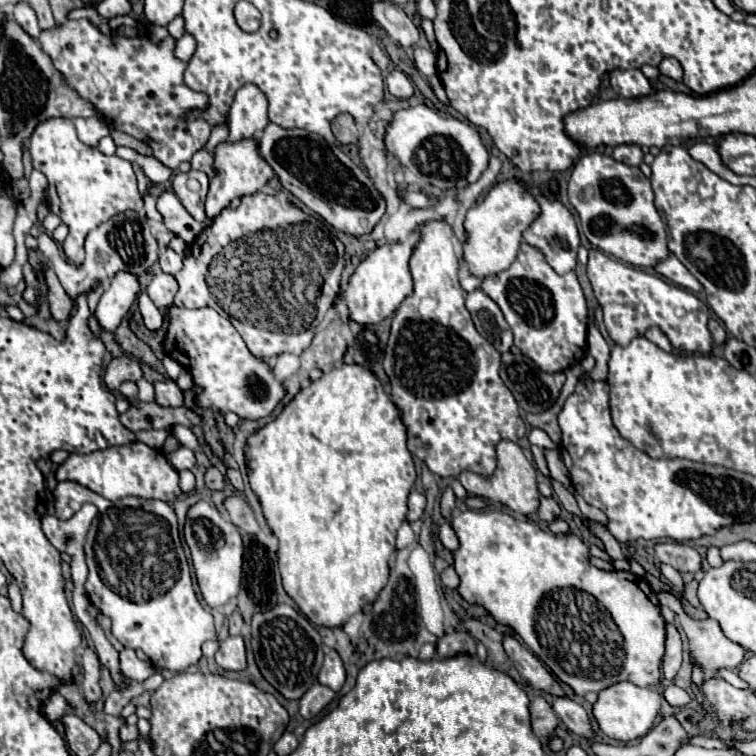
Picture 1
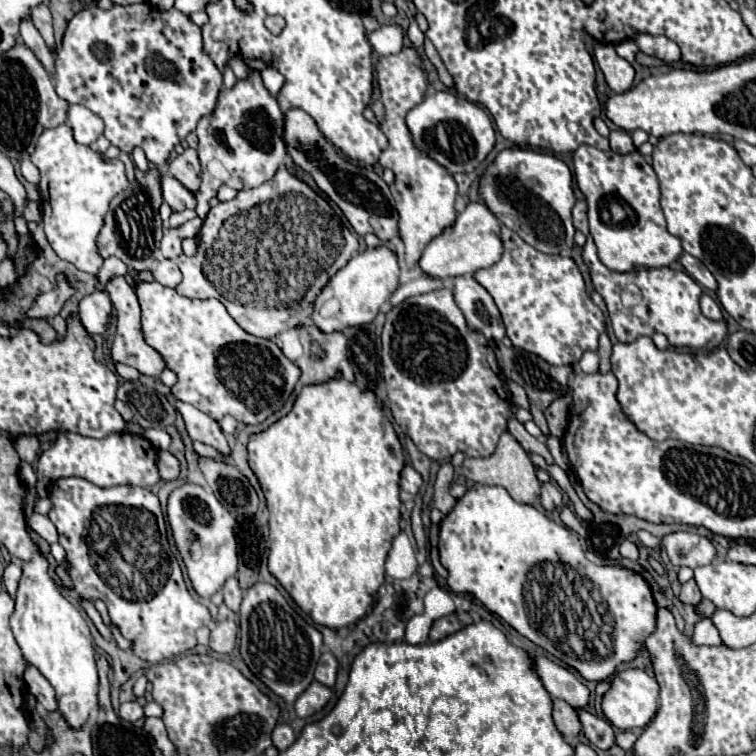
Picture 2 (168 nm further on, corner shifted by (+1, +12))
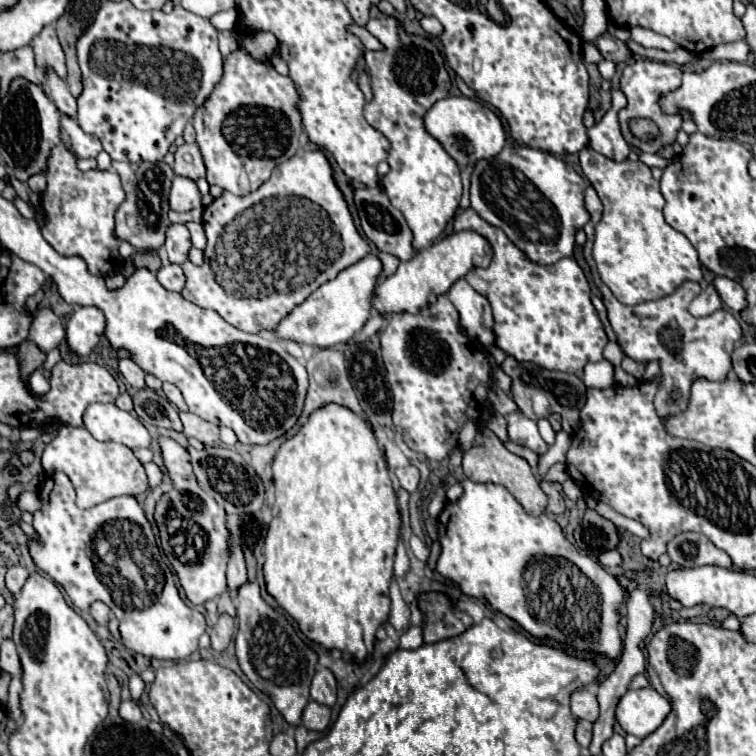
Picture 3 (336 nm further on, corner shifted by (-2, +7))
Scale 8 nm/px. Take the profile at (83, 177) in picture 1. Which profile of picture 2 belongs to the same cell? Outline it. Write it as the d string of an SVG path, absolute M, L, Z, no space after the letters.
M61 124L45 130L31 154L31 162L41 172L39 192L43 208L43 226L47 240L61 260L71 262L75 268L95 274L103 258L97 254L97 234L103 226L103 216L113 196L123 192L129 182L125 176L125 164L115 158L107 160L103 154L73 140L69 124Z

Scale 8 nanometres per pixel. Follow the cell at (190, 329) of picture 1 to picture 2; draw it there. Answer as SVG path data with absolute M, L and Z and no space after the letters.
M159 282L137 284L135 292L141 304L143 336L177 372L181 402L193 404L215 420L231 414L243 424L259 424L277 412L293 392L301 370L283 356L273 340L247 334L219 300L191 300Z

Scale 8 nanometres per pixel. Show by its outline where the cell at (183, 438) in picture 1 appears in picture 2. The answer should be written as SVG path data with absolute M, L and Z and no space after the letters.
M145 430L143 434L157 450L167 450L171 444L171 436L165 430Z

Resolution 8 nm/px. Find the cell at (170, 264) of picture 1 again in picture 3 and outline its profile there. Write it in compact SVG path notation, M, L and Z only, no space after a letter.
M170 225L166 231L166 253L170 263L182 265L188 259L188 251L192 247L190 243L190 231L186 225Z

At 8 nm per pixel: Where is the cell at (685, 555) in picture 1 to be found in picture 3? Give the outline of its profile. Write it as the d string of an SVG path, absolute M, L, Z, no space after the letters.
M702 533L676 535L668 541L668 555L674 563L686 569L700 565L718 565L724 569L732 569L732 559Z

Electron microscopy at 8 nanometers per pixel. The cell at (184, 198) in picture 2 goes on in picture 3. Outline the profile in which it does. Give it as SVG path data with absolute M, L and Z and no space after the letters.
M176 175L172 181L172 191L170 191L170 209L190 211L198 207L202 207L202 195L196 181Z

